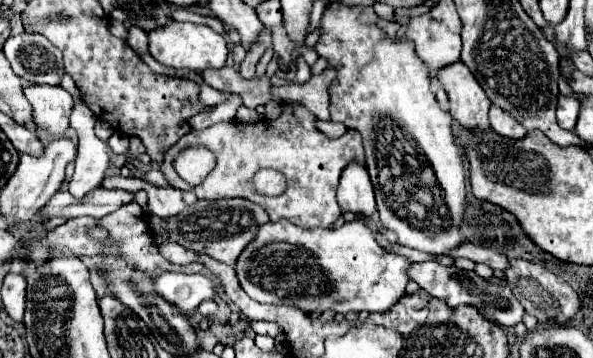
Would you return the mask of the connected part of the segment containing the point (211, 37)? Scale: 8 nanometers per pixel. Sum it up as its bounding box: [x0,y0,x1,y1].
[148,21,230,73]

